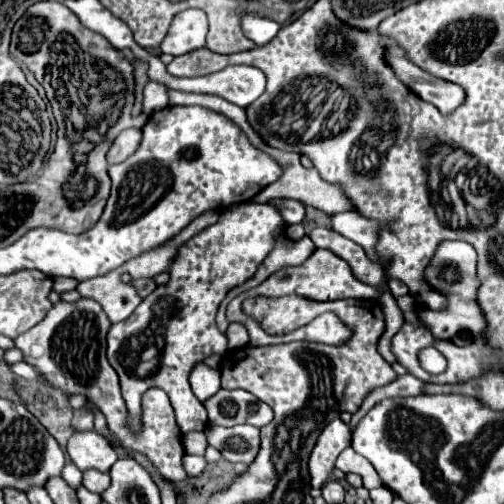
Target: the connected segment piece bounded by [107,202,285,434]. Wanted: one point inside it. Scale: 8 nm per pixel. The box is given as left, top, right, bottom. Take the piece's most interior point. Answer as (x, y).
(173, 328)

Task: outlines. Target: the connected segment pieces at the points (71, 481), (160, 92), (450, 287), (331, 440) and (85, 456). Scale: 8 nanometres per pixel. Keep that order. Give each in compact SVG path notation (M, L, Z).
M69 462L69 464L65 464L65 468L63 468L63 472L61 472L61 476L63 476L63 480L71 486L71 488L77 488L79 484L81 484L81 472Z
M149 81L144 88L142 112L151 115L168 105L168 88L158 82Z
M443 240L443 244L439 244L439 248L435 250L435 256L431 258L431 264L427 264L425 268L425 280L427 284L431 284L435 288L435 292L443 294L443 298L447 300L447 308L435 312L437 316L437 324L433 324L433 334L437 338L443 340L451 340L455 334L469 330L473 338L477 338L483 328L485 328L485 320L479 312L479 306L475 302L475 290L479 286L477 278L475 278L475 262L477 262L477 252L471 244L463 242L463 240Z
M339 418L330 422L320 434L311 458L309 458L309 474L311 474L311 486L321 488L331 470L335 458L351 444L351 430L347 424L343 424Z
M95 430L75 432L67 444L67 454L81 472L87 472L87 470L109 472L111 464L115 464L117 460L115 450Z

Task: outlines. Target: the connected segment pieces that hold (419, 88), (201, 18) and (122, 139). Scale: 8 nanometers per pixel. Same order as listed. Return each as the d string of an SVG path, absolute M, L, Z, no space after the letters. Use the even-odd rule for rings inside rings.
M396 46L396 51L387 50L385 60L393 68L395 76L403 84L407 84L407 88L411 88L411 92L415 92L425 102L435 104L443 114L453 112L463 102L463 98L465 98L463 88L459 88L453 82L435 78L435 76L423 72L421 68L415 68L415 64L399 47Z
M183 10L171 20L169 32L159 48L162 53L181 56L207 46L205 36L207 16L201 10Z
M137 128L123 130L107 152L109 164L117 164L117 162L123 162L125 158L129 158L135 152L135 148L139 146L139 142L141 142L141 130L137 130Z

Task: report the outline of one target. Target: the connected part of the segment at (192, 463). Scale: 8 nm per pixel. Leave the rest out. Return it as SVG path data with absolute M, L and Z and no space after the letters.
M183 456L183 468L189 476L197 476L201 474L201 470L205 468L205 458L203 456Z

